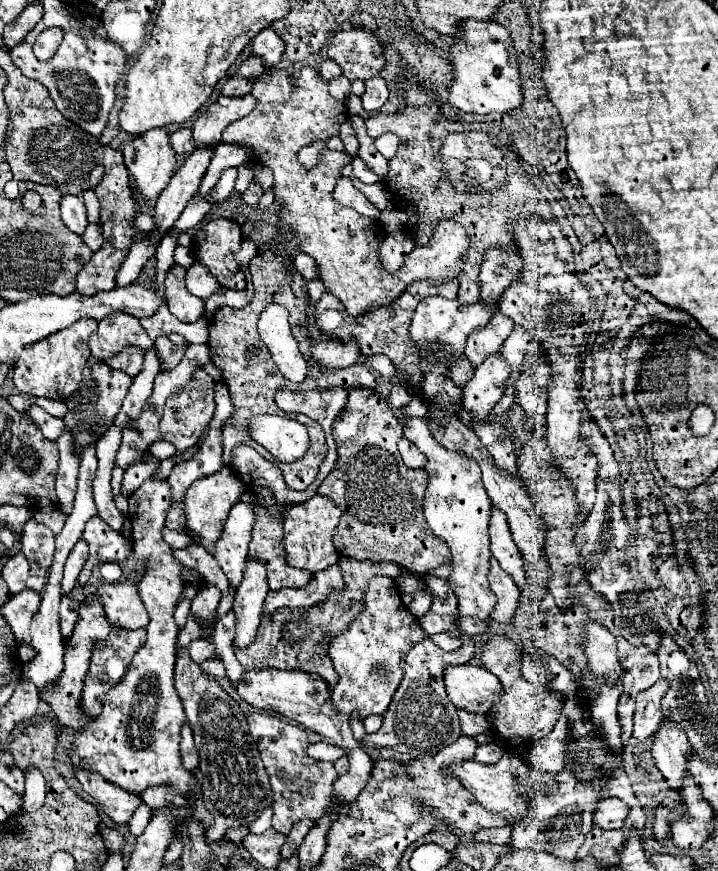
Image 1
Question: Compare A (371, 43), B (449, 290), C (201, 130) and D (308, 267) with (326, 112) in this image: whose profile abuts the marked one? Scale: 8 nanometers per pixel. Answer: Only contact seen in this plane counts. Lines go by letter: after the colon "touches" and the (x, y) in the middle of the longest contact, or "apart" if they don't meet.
A: touches (345, 78)
B: touches (446, 281)
C: touches (241, 117)
D: touches (314, 262)

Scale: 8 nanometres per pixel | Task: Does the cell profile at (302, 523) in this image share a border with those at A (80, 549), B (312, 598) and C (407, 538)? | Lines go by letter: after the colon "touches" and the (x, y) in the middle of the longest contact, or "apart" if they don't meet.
A: apart
B: touches (325, 568)
C: touches (337, 524)

